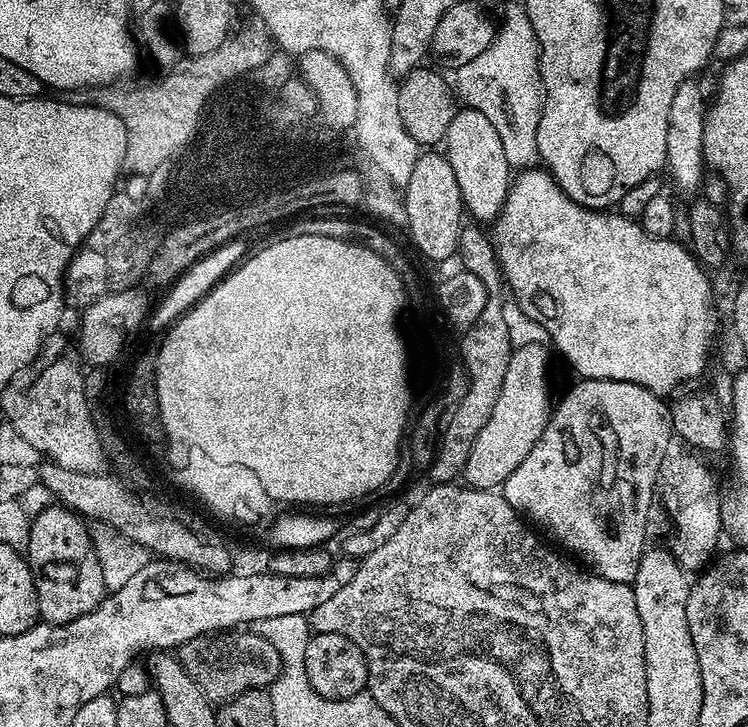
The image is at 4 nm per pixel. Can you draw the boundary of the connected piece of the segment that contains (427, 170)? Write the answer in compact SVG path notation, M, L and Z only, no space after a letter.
M436 150L425 151L414 164L410 173L410 182L406 186L402 209L403 219L408 219L408 232L416 243L416 248L428 260L439 262L451 260L457 255L460 246L460 229L466 220L466 209L462 190L458 190L458 178L454 178L454 166L450 166L447 155L436 153Z

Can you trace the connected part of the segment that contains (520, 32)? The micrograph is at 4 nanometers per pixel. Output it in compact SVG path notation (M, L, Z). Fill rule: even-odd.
M523 7L512 8L499 21L496 36L474 58L474 62L466 62L455 69L454 91L467 107L478 110L478 114L486 114L487 120L498 130L498 138L502 138L502 150L506 154L506 162L513 169L527 170L539 161L538 154L538 122L540 109L544 107L542 85L540 83L540 44L534 34L534 26L530 26L530 18Z

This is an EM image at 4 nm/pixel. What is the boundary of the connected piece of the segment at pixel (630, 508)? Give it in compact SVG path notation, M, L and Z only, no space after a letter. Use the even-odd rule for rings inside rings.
M583 378L575 382L577 384L557 404L555 401L542 438L538 438L534 450L522 458L522 466L506 478L502 495L533 525L548 528L549 534L557 540L555 543L565 544L573 552L571 555L595 575L610 582L631 584L649 543L648 515L652 512L652 495L657 495L660 469L670 455L668 447L674 441L672 409L667 403L664 405L665 401L655 392L637 384Z

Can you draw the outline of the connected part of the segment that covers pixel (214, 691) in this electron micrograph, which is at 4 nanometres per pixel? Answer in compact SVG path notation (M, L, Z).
M225 630L190 638L190 642L180 645L178 659L214 702L233 700L255 688L267 689L282 669L278 650L254 630Z

